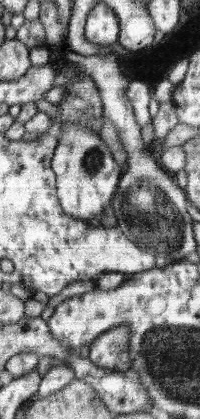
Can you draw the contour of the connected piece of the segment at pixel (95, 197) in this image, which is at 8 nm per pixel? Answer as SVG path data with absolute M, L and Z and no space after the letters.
M79 122L61 124L59 144L53 152L51 168L55 171L57 196L63 212L71 219L85 223L102 215L112 201L123 173L101 136Z

